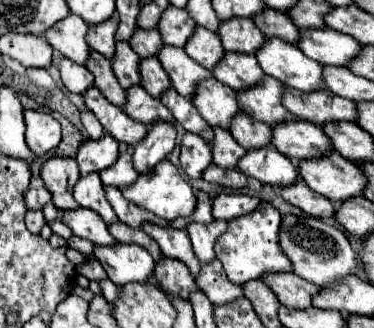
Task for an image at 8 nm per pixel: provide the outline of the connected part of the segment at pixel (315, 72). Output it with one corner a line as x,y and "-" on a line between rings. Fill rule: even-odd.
264,41
264,49
256,53
258,63
266,75
276,77
284,85
300,89
304,93
324,89
322,65
304,57
296,45
284,45
284,41

